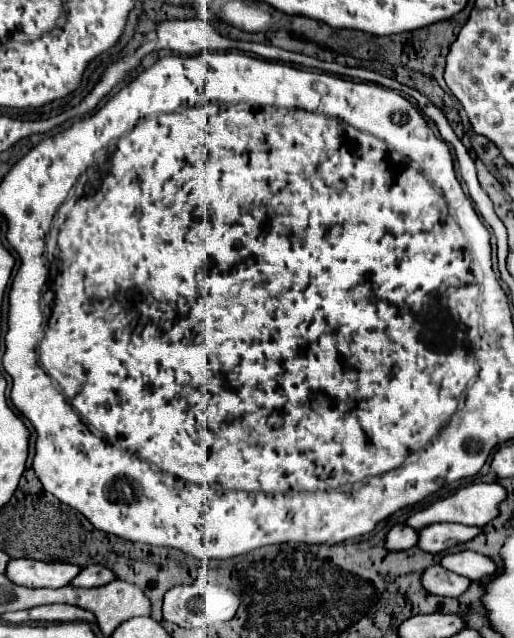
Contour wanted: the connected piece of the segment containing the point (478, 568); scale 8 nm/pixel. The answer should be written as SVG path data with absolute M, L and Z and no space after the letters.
M462 550L462 552L456 552L456 554L446 554L440 560L440 564L446 570L456 572L460 576L466 576L470 580L478 580L482 576L488 576L488 574L496 572L496 564L488 556L482 556L482 554L472 552L472 550Z

